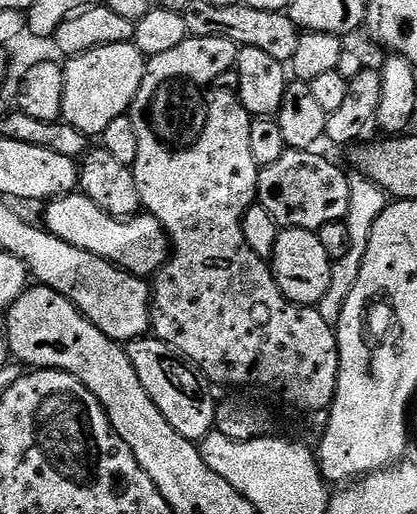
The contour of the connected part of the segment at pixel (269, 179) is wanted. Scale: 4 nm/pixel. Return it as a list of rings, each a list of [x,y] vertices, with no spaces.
[[[290,150],[274,164],[263,167],[258,176],[258,205],[266,208],[276,225],[286,230],[319,231],[331,222],[342,222],[350,208],[349,175],[312,150]]]

